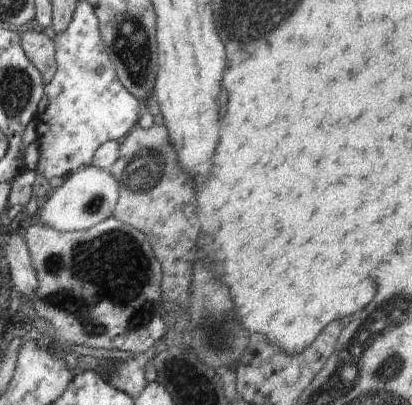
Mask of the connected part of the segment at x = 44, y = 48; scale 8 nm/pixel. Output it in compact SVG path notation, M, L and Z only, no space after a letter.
M23 30L19 33L19 38L21 38L21 48L25 56L39 70L44 84L49 84L57 70L52 34L44 31Z

